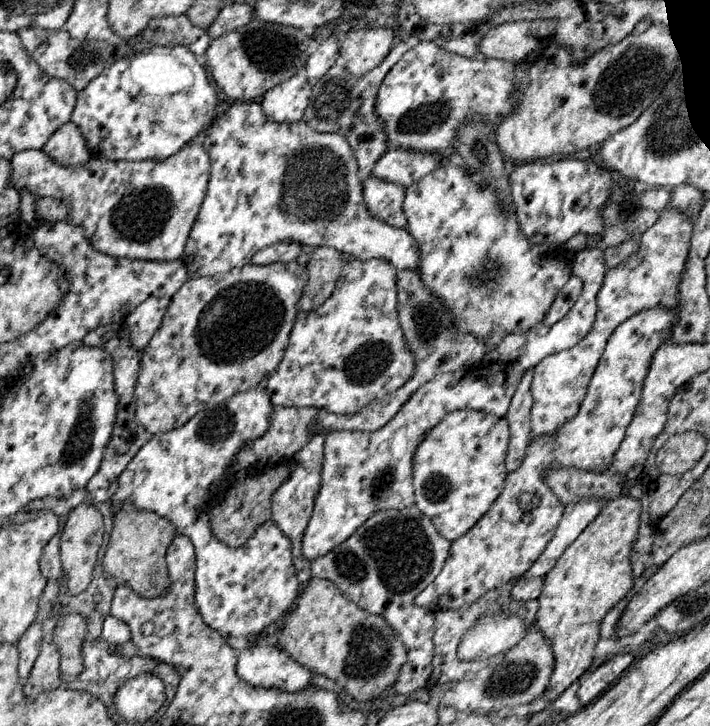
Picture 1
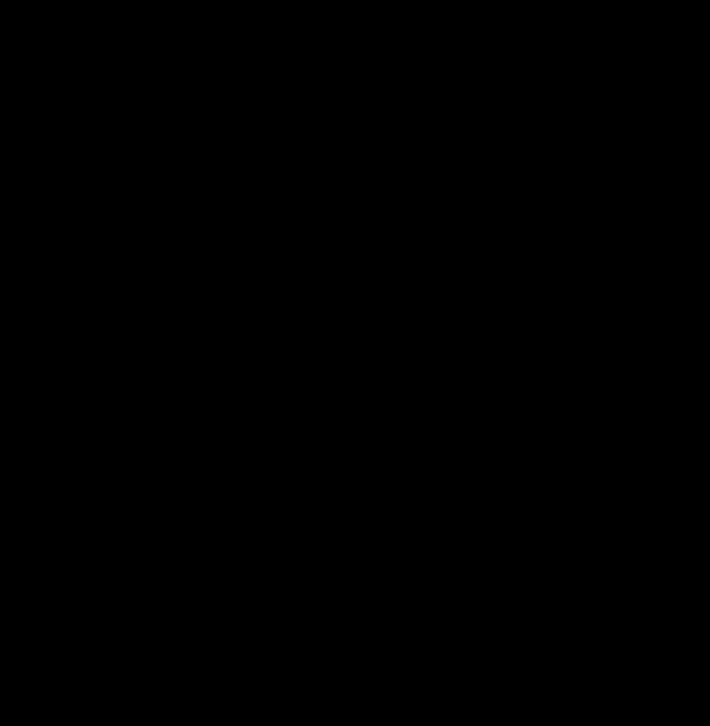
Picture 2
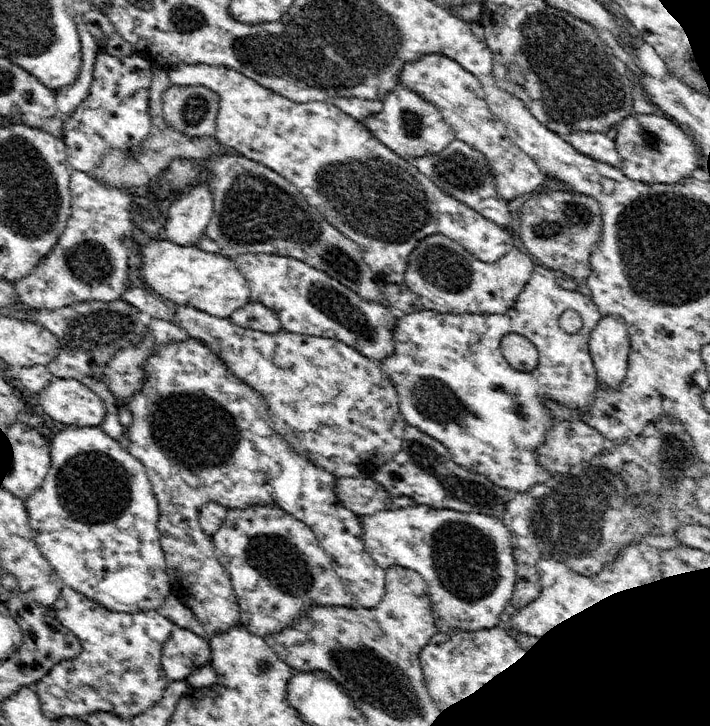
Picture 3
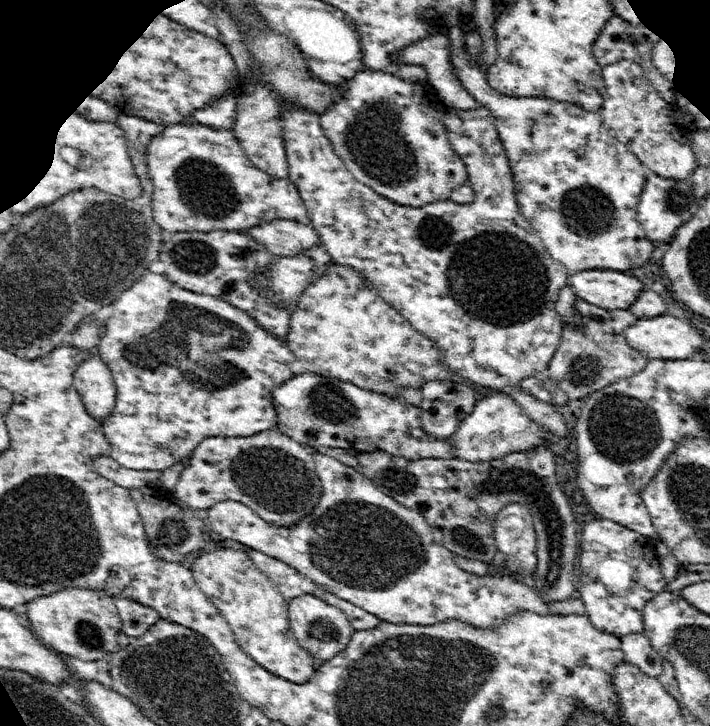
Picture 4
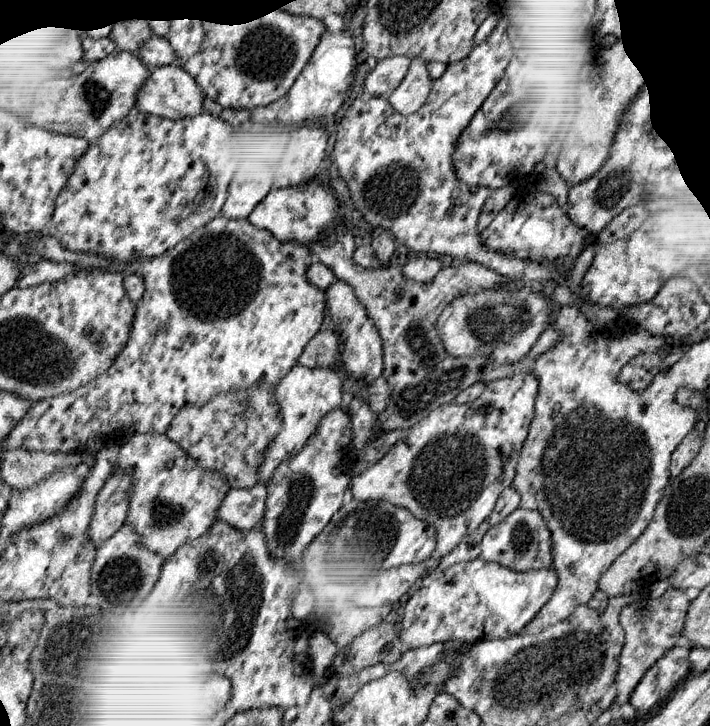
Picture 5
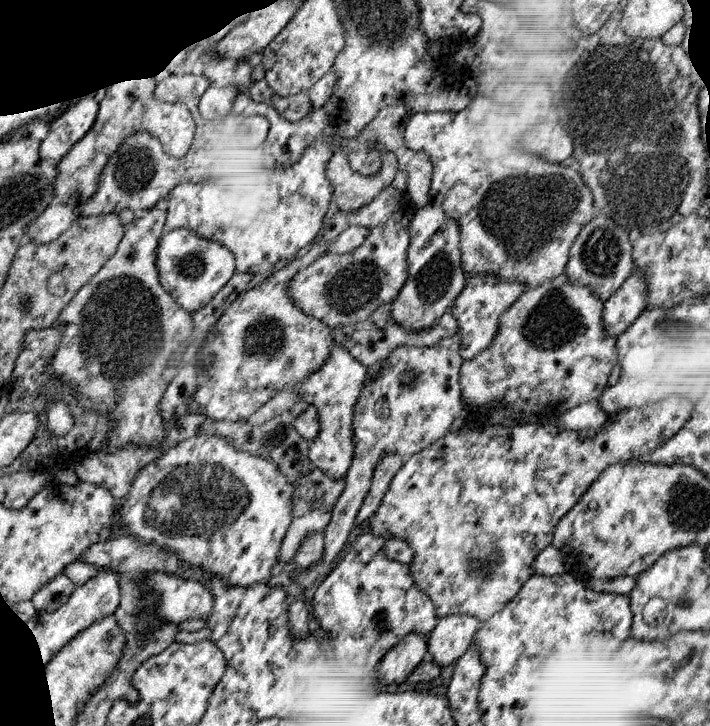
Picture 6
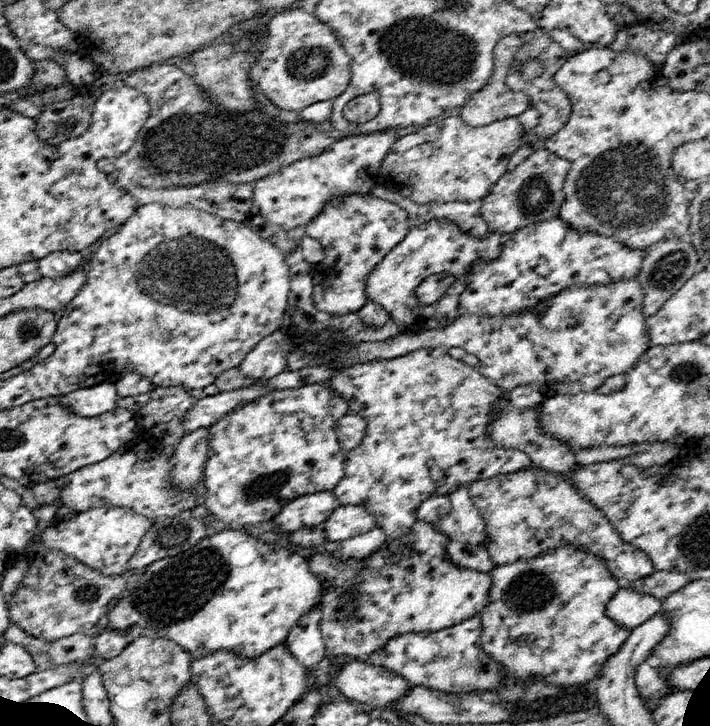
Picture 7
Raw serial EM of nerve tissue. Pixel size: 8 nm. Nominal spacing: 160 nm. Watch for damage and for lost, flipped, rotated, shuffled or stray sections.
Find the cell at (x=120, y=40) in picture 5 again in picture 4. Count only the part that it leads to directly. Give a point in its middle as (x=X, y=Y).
(x=709, y=153)

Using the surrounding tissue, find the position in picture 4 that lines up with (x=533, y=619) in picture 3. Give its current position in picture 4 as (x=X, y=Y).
(x=137, y=149)

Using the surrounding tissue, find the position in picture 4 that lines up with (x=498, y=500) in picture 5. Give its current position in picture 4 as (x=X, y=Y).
(x=345, y=598)

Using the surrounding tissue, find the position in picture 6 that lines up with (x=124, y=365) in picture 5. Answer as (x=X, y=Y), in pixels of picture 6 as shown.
(x=574, y=480)

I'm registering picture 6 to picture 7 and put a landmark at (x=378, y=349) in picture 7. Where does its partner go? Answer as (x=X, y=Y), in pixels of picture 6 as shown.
(x=399, y=461)

